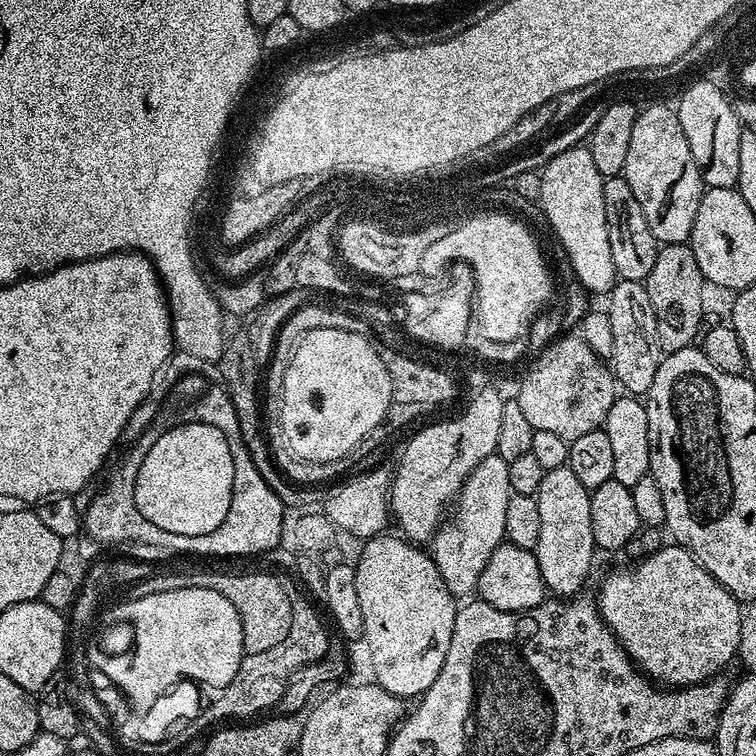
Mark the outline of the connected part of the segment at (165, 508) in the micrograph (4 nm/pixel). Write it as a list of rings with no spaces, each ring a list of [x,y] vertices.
[[[181,423],[161,433],[158,442],[150,446],[142,470],[138,470],[138,510],[168,534],[209,534],[221,525],[230,508],[234,463],[229,443],[214,426]]]

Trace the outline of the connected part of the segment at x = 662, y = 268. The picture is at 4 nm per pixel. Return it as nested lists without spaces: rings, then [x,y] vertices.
[[[665,244],[657,251],[654,266],[642,283],[646,294],[650,294],[650,306],[654,306],[658,342],[665,353],[691,348],[701,335],[700,323],[706,320],[701,303],[704,282],[702,270],[694,262],[694,250],[688,244]]]

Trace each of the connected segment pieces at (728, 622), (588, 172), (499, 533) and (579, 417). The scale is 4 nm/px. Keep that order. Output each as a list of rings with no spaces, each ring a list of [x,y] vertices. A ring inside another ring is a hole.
[[[661,546],[655,552],[645,555],[643,558],[635,561],[633,568],[624,568],[621,572],[612,572],[604,580],[604,585],[600,588],[600,596],[598,595],[598,607],[600,616],[606,622],[606,626],[616,635],[618,642],[628,651],[628,656],[633,664],[648,677],[649,680],[660,686],[673,688],[689,688],[691,684],[702,684],[705,680],[710,680],[721,675],[720,671],[727,666],[733,659],[737,659],[739,650],[739,635],[741,633],[741,601],[735,600],[730,594],[730,590],[726,590],[726,586],[722,586],[715,580],[709,572],[695,560],[689,552],[679,546]]]
[[[587,146],[562,150],[540,172],[538,203],[542,216],[552,227],[552,234],[559,251],[574,266],[578,282],[590,294],[607,294],[616,285],[617,274],[614,258],[610,258],[610,234],[606,230],[606,202],[602,198],[604,175],[594,166]]]
[[[497,454],[482,458],[482,462],[478,462],[478,466],[474,466],[474,470],[465,478],[464,485],[460,487],[458,503],[455,505],[456,513],[454,513],[454,508],[451,513],[452,520],[451,516],[445,519],[430,541],[430,555],[438,566],[438,574],[442,574],[442,582],[446,582],[446,590],[450,590],[452,596],[471,597],[478,586],[478,578],[482,574],[482,570],[486,568],[486,562],[490,560],[490,554],[494,554],[494,550],[499,544],[505,543],[506,506],[513,494],[508,462]]]
[[[564,334],[541,349],[535,358],[520,380],[520,389],[514,393],[530,426],[558,434],[558,438],[569,442],[601,427],[618,395],[616,378],[602,357],[594,354],[578,334]]]

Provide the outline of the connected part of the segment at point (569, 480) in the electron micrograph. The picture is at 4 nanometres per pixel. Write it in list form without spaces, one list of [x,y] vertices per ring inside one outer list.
[[[567,466],[545,472],[542,486],[536,491],[542,534],[534,549],[538,570],[542,570],[544,587],[553,597],[571,598],[581,591],[592,572],[592,555],[598,552],[594,530],[590,526],[591,491],[578,482],[574,470]]]

